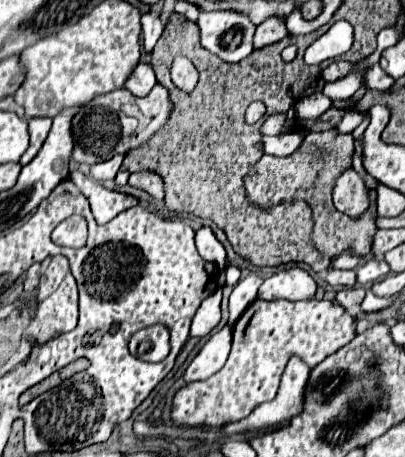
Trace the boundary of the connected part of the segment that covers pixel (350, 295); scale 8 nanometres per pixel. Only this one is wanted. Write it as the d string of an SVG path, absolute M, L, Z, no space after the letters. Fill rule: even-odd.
M345 288L337 292L337 302L343 304L343 308L347 310L355 310L365 298L365 288Z

